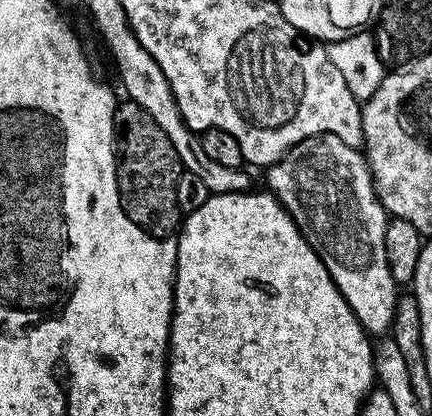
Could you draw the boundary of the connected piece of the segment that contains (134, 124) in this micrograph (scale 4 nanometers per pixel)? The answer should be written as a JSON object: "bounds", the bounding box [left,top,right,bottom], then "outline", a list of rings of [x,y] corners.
{"bounds":[114,101,183,239],"outline":[[[122,101],[114,108],[114,137],[118,165],[118,192],[124,213],[131,223],[152,239],[165,239],[179,230],[182,211],[176,205],[176,181],[183,173],[168,133],[152,121],[140,105]]]}

